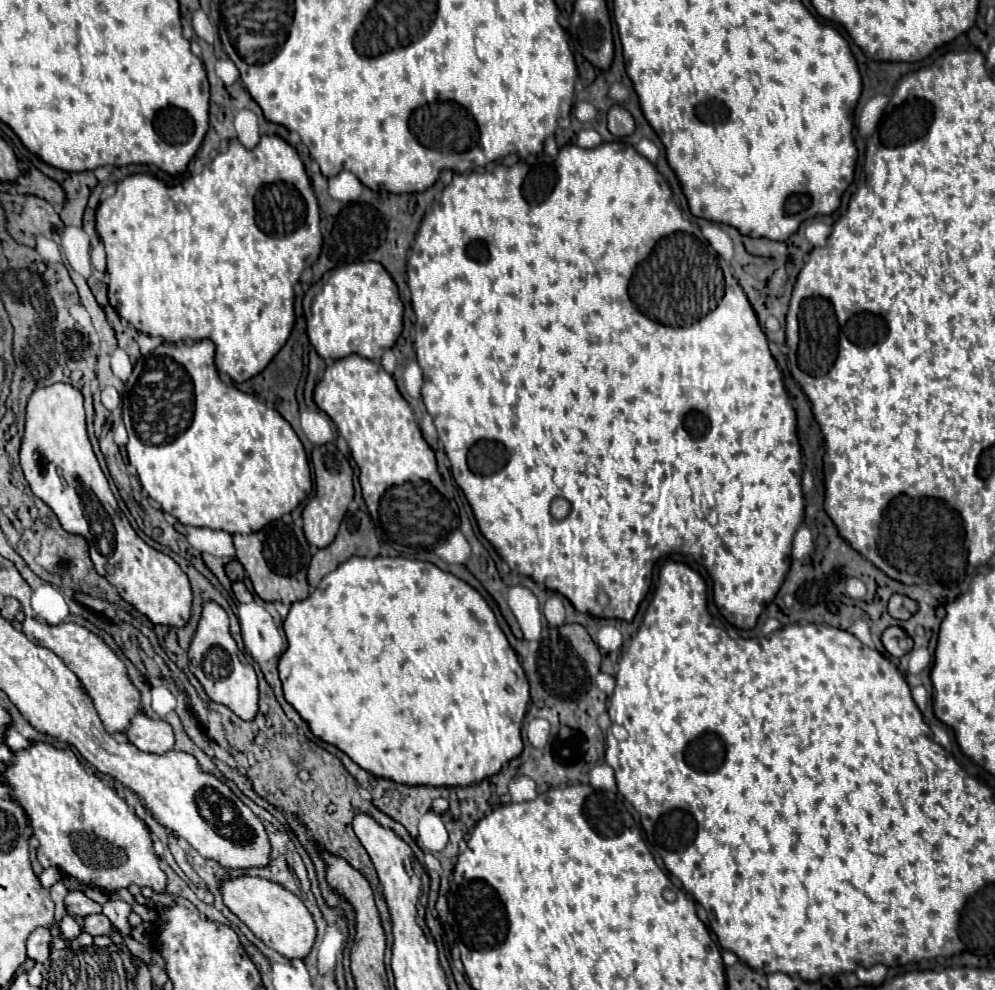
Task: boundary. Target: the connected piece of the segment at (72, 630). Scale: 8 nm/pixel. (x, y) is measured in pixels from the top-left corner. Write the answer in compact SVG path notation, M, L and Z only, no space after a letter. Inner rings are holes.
M26 618L22 622L22 632L40 646L50 646L54 654L58 654L64 664L80 678L82 686L94 700L94 706L102 718L102 724L108 734L114 732L126 732L130 728L130 720L142 710L140 706L140 690L132 684L128 678L126 664L120 660L120 656L94 632L90 632L84 626L78 624L44 624L36 618Z

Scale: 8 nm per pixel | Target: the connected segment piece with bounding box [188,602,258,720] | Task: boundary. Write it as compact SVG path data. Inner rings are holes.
M204 602L202 618L198 622L196 634L190 642L190 670L204 686L210 700L228 706L242 720L252 720L258 712L258 680L252 664L246 662L244 654L238 650L228 628L228 614L216 602Z

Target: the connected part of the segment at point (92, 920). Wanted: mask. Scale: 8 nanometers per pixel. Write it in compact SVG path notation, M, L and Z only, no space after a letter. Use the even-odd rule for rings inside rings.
M92 914L92 916L84 918L84 930L90 936L98 936L98 934L110 936L112 934L112 922L104 914Z

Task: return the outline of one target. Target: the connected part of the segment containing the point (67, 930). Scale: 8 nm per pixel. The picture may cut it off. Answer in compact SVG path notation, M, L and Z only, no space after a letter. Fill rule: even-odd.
M64 916L62 924L60 924L60 932L64 940L76 940L80 934L80 926L76 924L76 920L72 916Z

